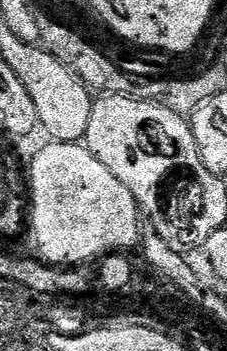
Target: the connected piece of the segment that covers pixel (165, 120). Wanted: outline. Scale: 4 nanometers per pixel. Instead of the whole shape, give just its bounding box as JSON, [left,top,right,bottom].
[83,95,203,235]

